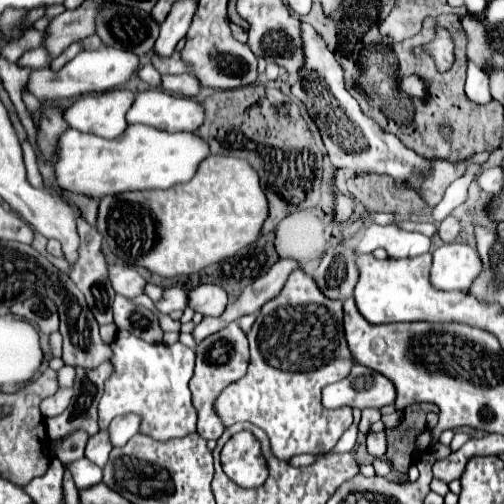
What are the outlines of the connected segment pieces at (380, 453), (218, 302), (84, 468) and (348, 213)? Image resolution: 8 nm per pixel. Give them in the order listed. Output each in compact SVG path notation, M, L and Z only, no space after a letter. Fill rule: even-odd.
M385 431L368 433L366 447L370 455L374 455L374 457L384 457L387 450L387 436Z
M198 285L188 291L188 307L202 315L222 315L224 307L228 305L226 291L218 285Z
M78 459L78 461L72 461L72 463L66 463L64 469L70 471L74 483L78 489L84 489L84 487L90 487L90 485L96 485L102 481L102 469L98 465L94 465L90 459Z
M334 191L334 213L332 213L332 221L338 225L342 223L342 219L353 219L354 205L348 197L344 197L342 193Z

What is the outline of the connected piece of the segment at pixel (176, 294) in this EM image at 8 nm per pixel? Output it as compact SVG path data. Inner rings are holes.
M166 287L160 301L154 303L160 313L170 313L174 309L186 309L186 291L180 287Z

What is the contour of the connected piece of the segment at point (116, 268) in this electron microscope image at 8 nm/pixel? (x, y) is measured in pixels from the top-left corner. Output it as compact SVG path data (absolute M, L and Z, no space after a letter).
M110 265L110 281L114 291L124 297L136 297L144 293L146 285L146 279L140 277L132 265Z

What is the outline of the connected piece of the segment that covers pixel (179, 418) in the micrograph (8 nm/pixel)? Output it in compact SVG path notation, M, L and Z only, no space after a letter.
M118 331L110 347L110 363L114 365L114 371L104 383L104 397L98 405L98 427L106 429L116 415L136 413L142 417L138 433L148 435L154 441L164 443L174 437L196 433L196 409L188 389L196 359L194 349L182 345L180 341L174 345L150 345L126 331Z

